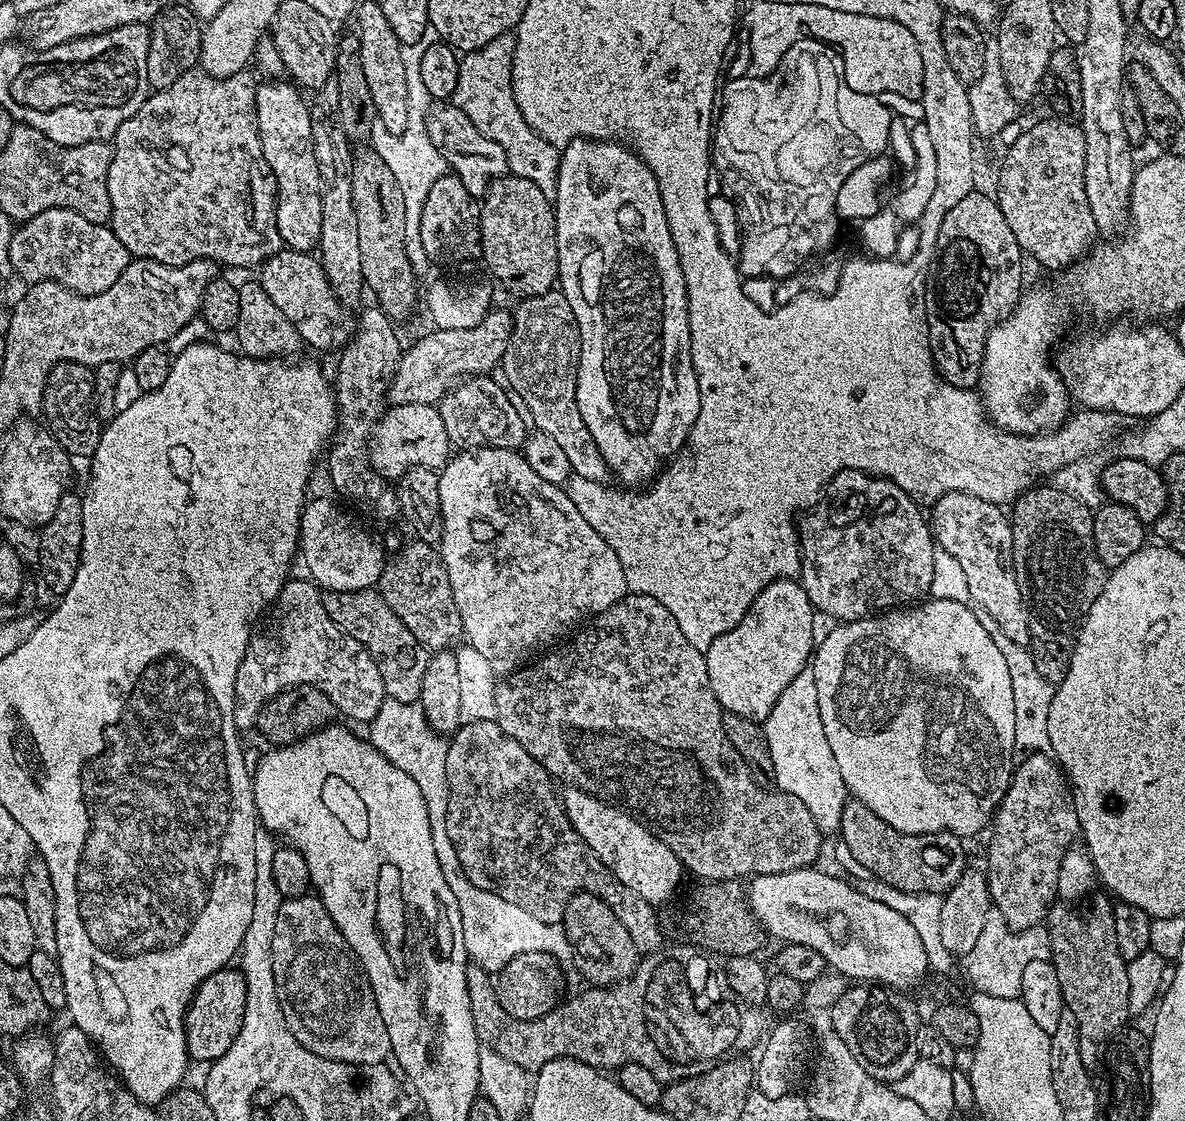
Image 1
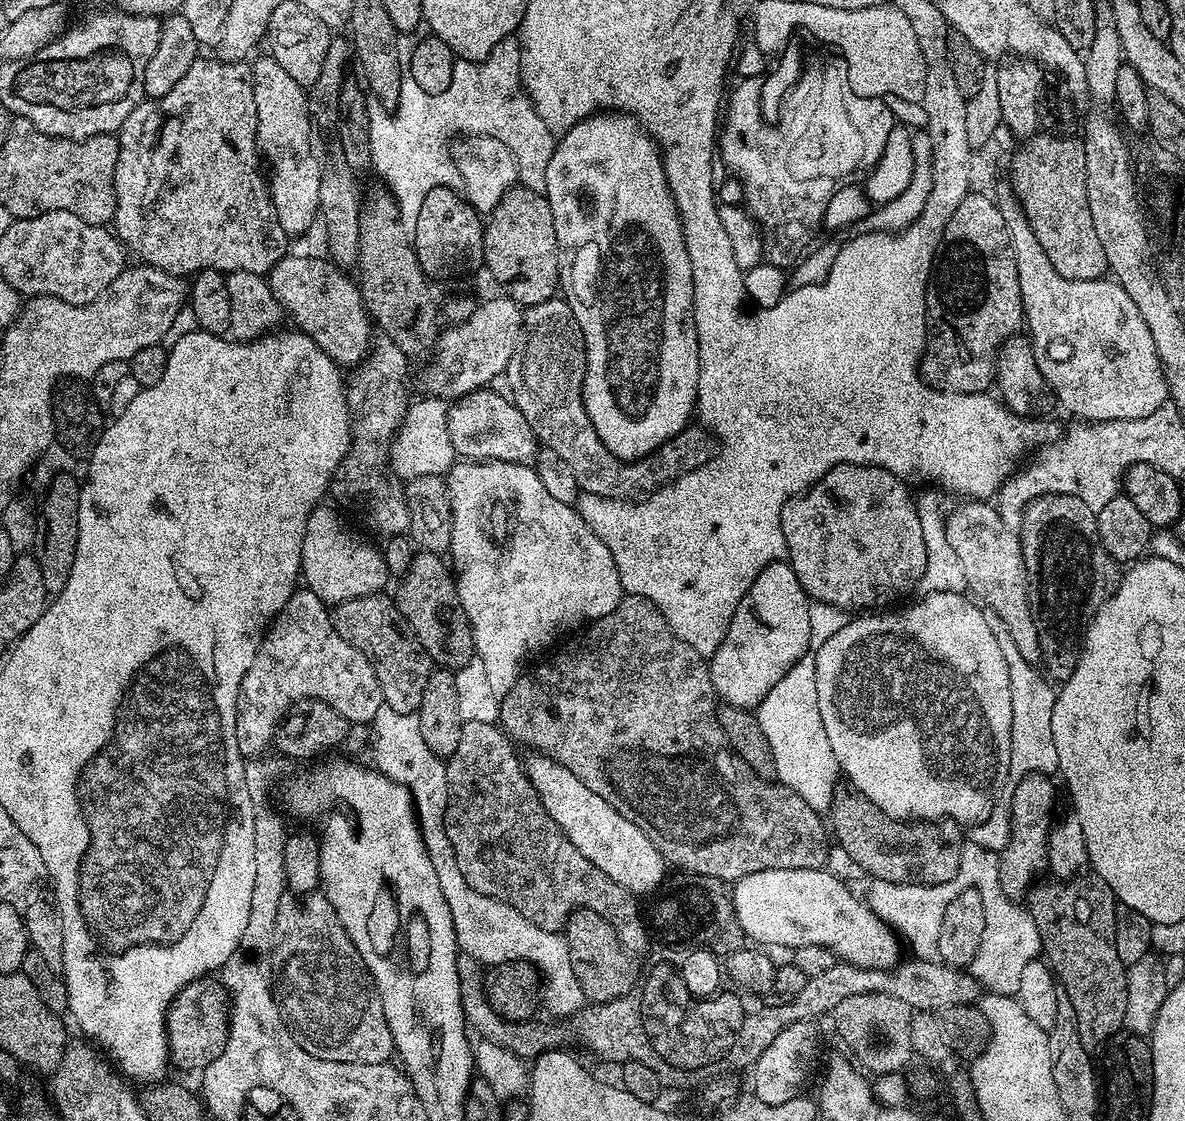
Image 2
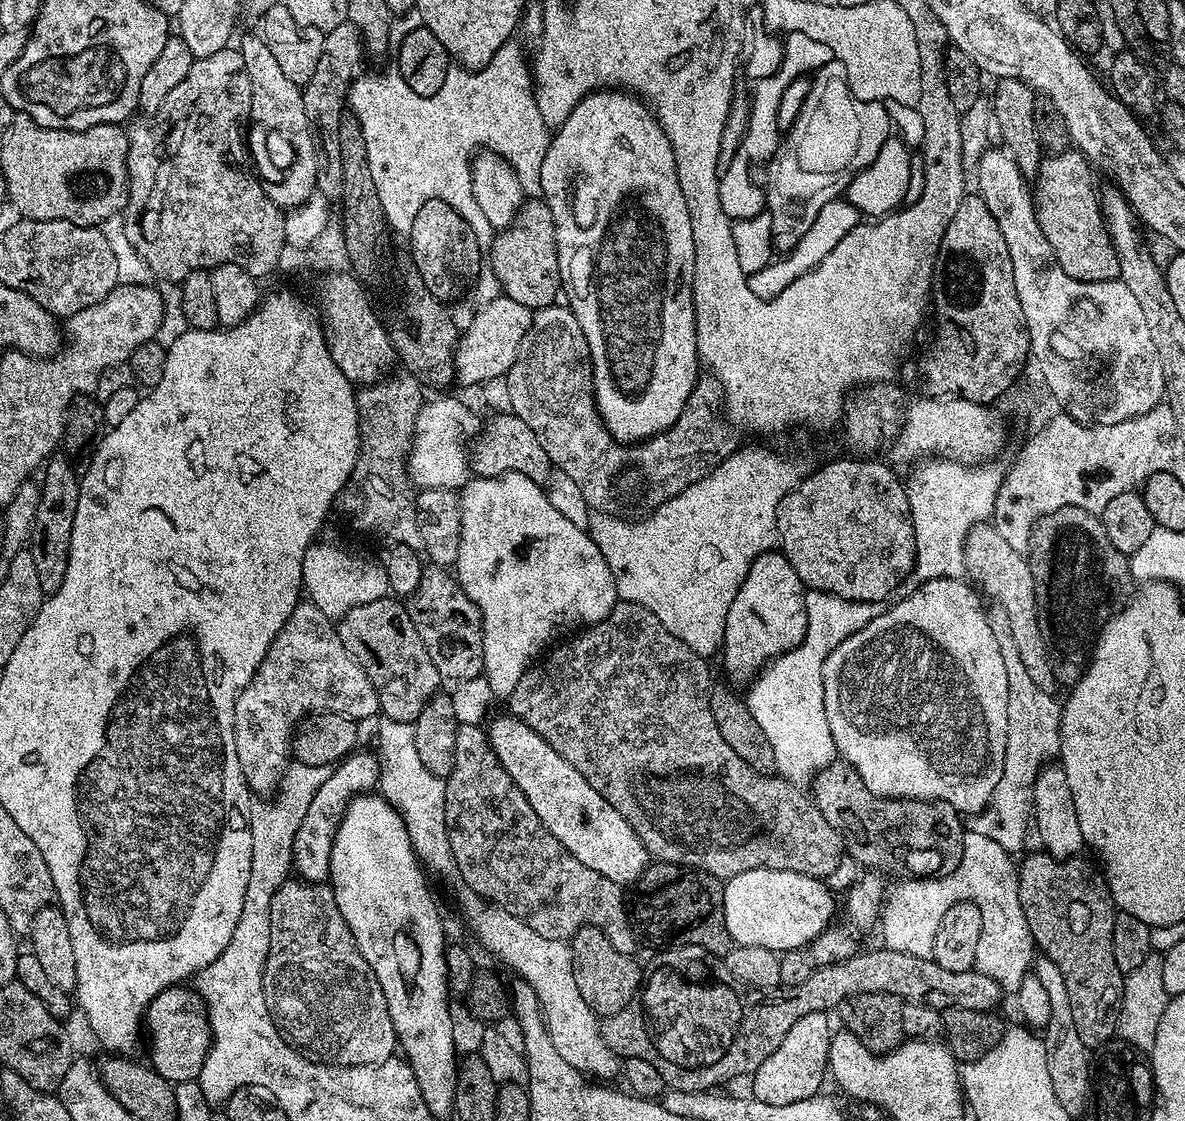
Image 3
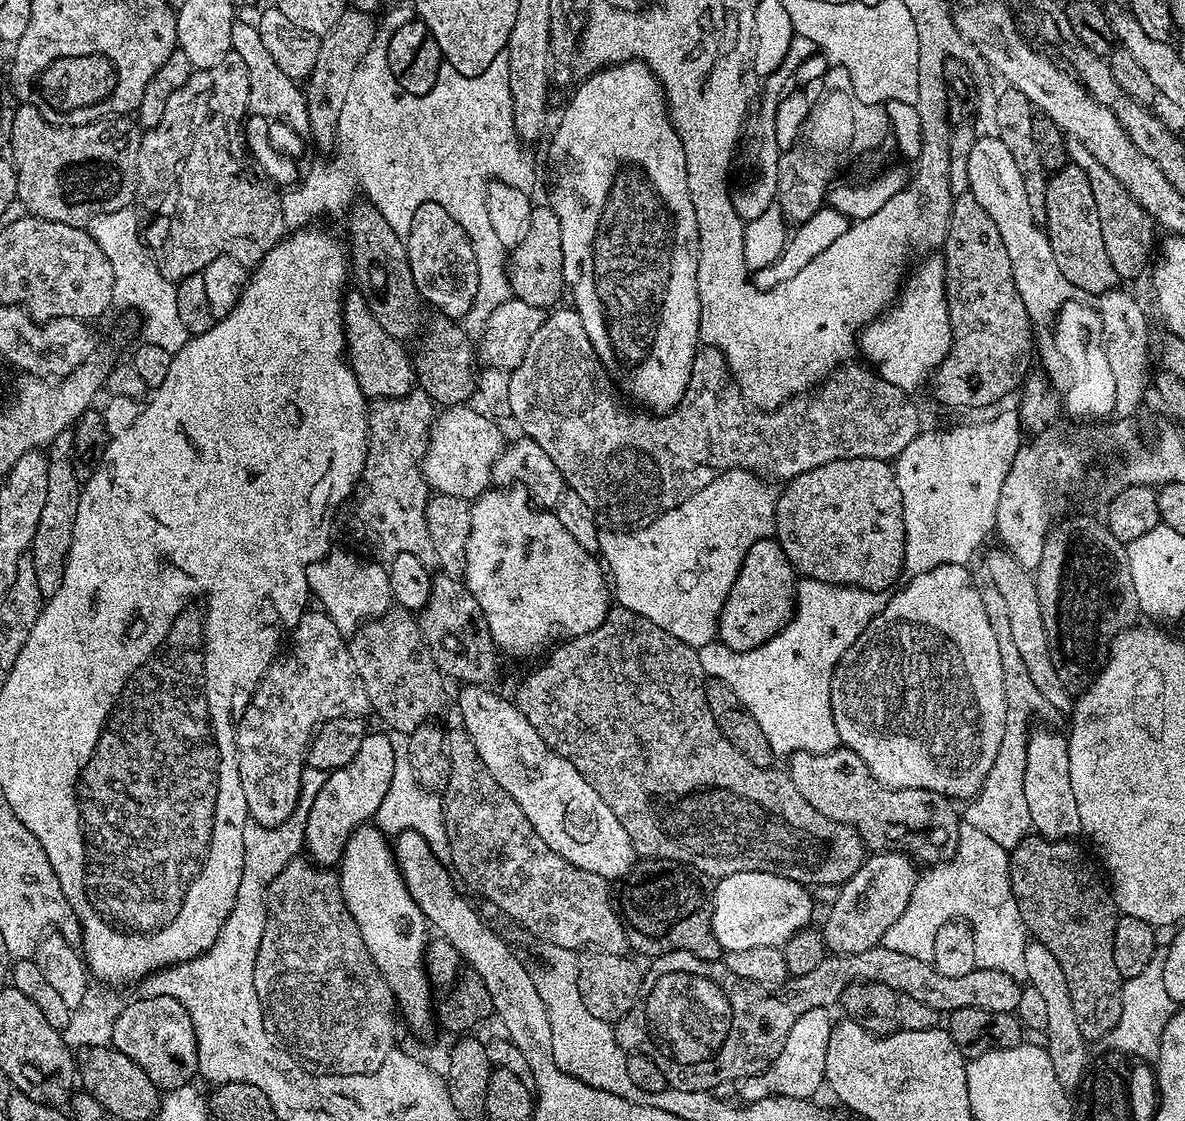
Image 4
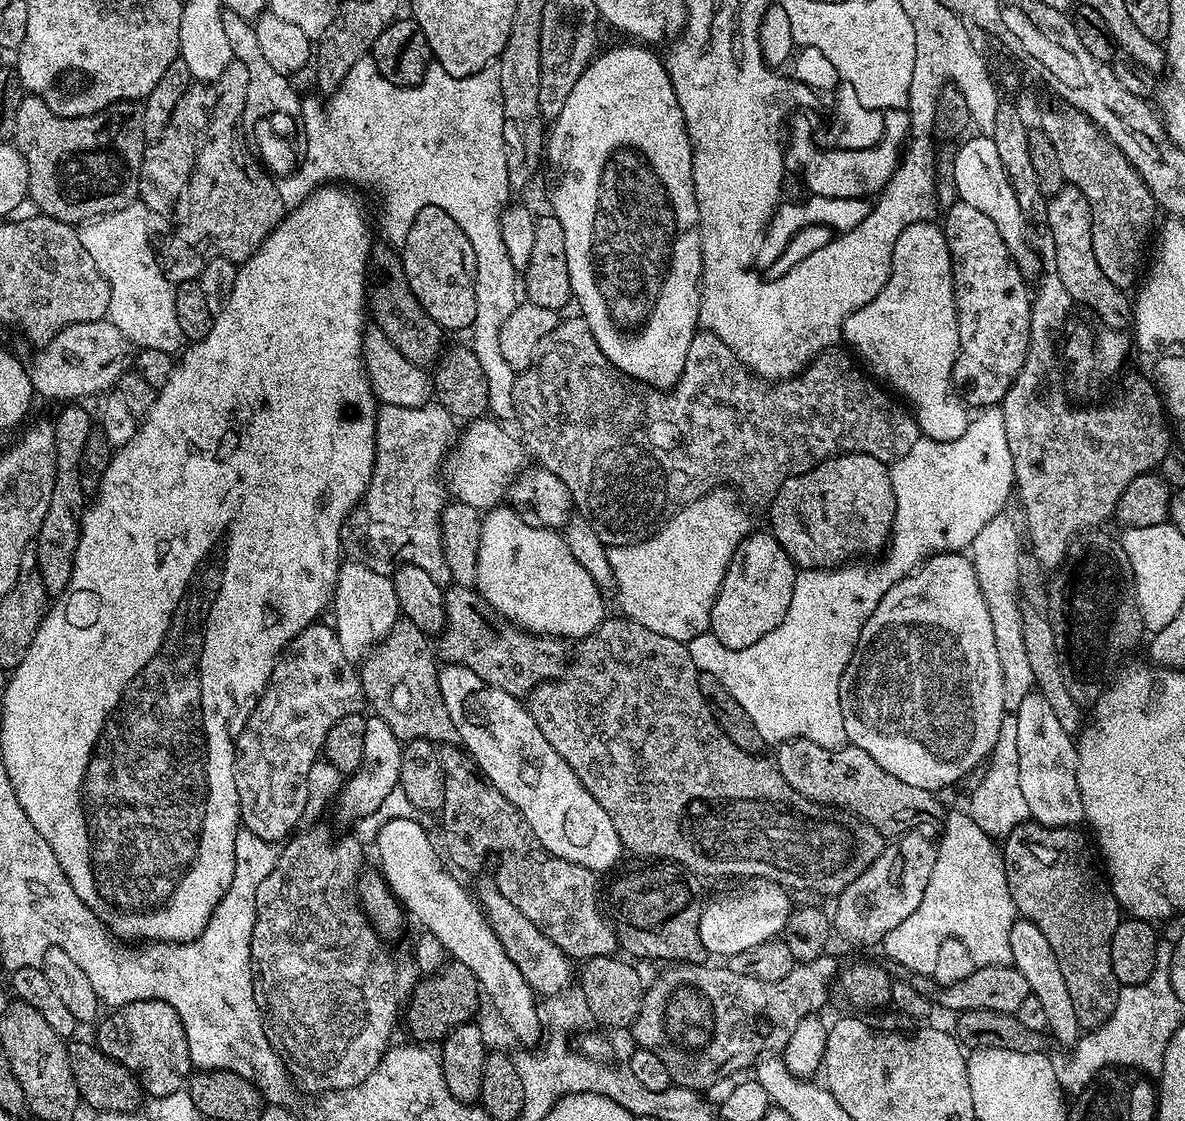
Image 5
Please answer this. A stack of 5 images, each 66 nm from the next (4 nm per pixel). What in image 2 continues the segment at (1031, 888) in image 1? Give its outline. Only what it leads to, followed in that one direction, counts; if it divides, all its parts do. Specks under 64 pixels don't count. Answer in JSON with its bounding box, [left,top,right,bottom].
[998,772,1056,898]

